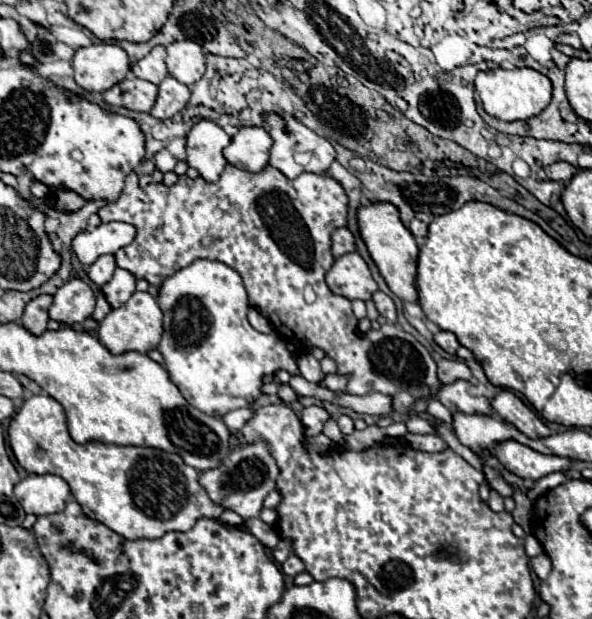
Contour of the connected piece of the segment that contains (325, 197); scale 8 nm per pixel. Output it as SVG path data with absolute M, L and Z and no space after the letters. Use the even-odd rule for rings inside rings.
M226 164L226 168L224 168L224 172L220 174L220 180L218 180L218 182L206 182L204 178L190 180L188 176L180 176L178 182L172 184L172 186L166 186L166 184L148 184L146 188L140 188L140 186L138 186L138 176L132 172L132 174L126 176L126 186L124 186L124 190L122 190L122 196L120 196L116 202L110 202L110 204L102 206L102 208L98 210L98 216L100 216L102 222L118 220L118 222L128 222L128 224L132 224L132 226L136 228L136 240L134 240L132 244L124 246L124 248L120 248L120 250L114 254L118 268L128 270L136 280L148 280L152 286L160 286L164 278L172 276L176 270L188 266L188 264L190 264L192 260L196 260L196 258L206 258L206 260L222 262L222 264L234 268L234 270L242 276L244 286L246 286L246 292L248 292L250 306L254 306L256 310L260 310L262 314L266 314L268 320L272 322L272 326L274 326L274 330L276 330L278 334L282 334L282 336L288 338L288 340L294 338L296 342L300 342L300 344L304 344L304 346L318 346L318 348L322 348L330 358L334 358L334 360L338 362L338 372L340 372L340 374L350 374L350 384L348 384L348 392L350 392L350 394L362 396L362 394L368 394L368 392L382 392L382 394L388 394L388 396L394 398L394 410L398 410L398 412L410 412L416 398L432 396L432 394L440 388L440 380L438 380L438 376L436 376L436 362L432 360L430 352L428 352L412 334L404 332L398 324L384 324L384 326L378 330L378 346L356 346L360 336L358 336L358 318L352 314L352 302L346 300L346 298L342 298L342 296L332 294L330 288L328 288L326 282L324 282L324 274L328 272L328 268L330 268L332 262L334 262L334 256L332 256L332 252L330 252L330 232L334 232L334 230L340 228L340 226L346 226L346 210L348 210L348 196L346 196L346 192L344 192L344 188L342 188L336 180L332 180L332 178L328 178L328 176L324 176L324 174L318 176L318 174L308 174L308 172L304 172L304 174L300 174L298 178L290 180L290 178L286 178L282 172L278 172L278 170L272 168L272 166L266 166L266 168L260 170L260 172L246 172L246 170L238 170L238 168L232 166L232 164ZM308 286L310 286L310 288L314 290L314 294L316 294L316 298L314 298L312 302L308 302L306 296L304 296Z

